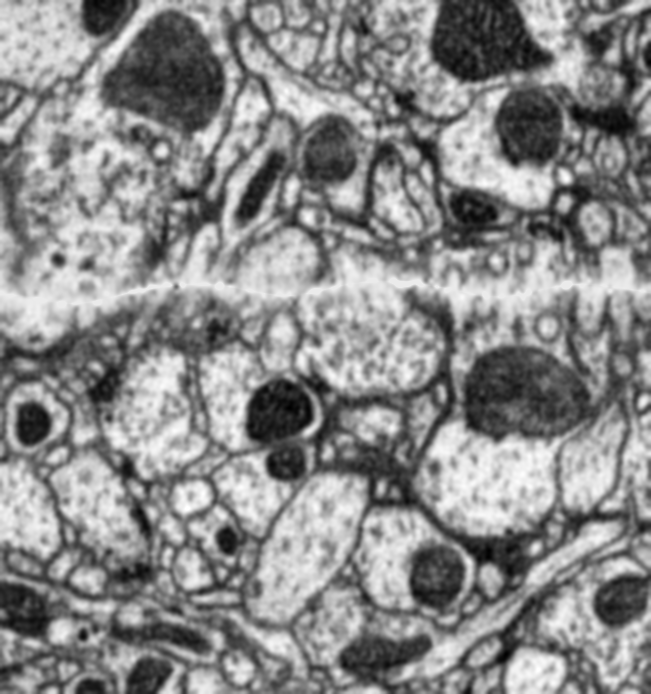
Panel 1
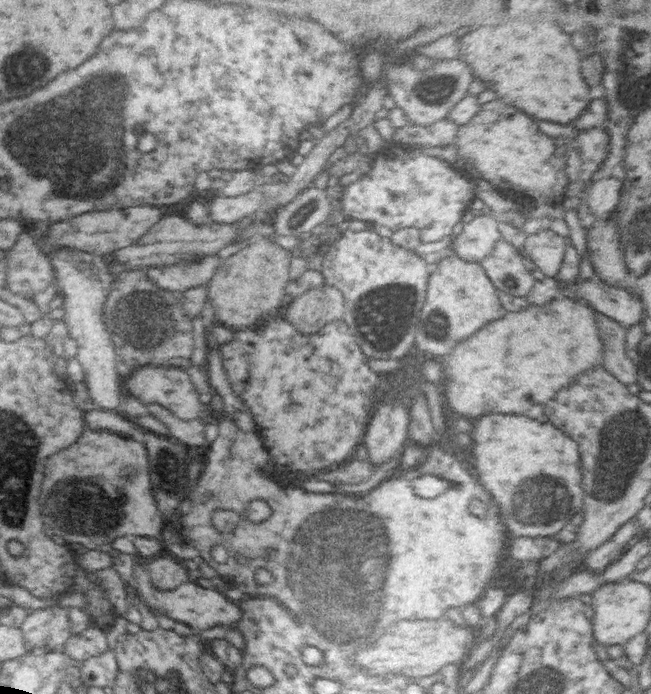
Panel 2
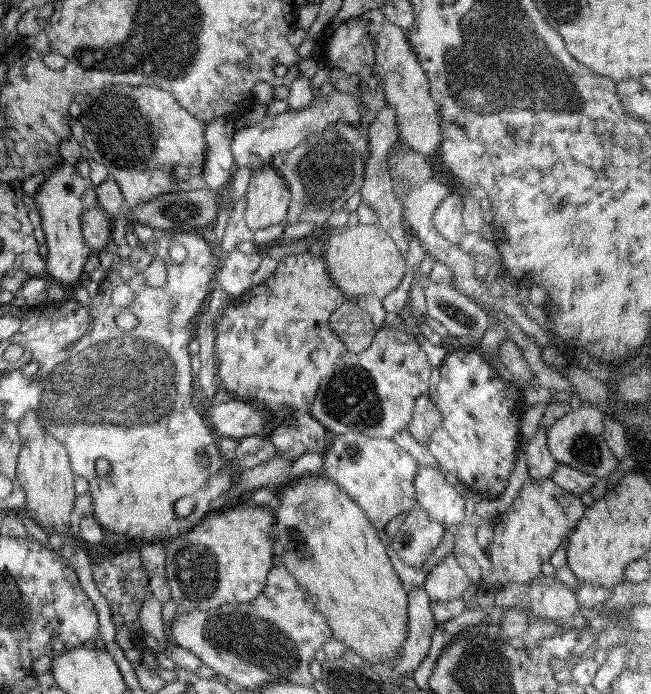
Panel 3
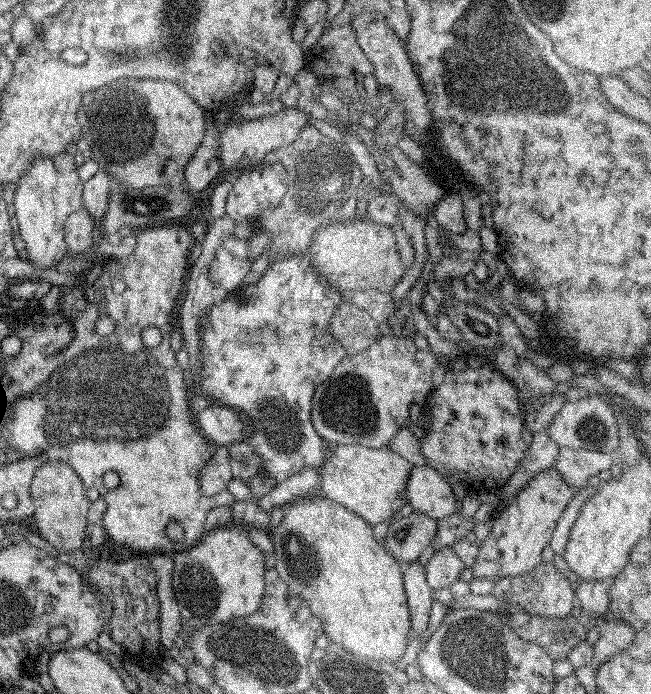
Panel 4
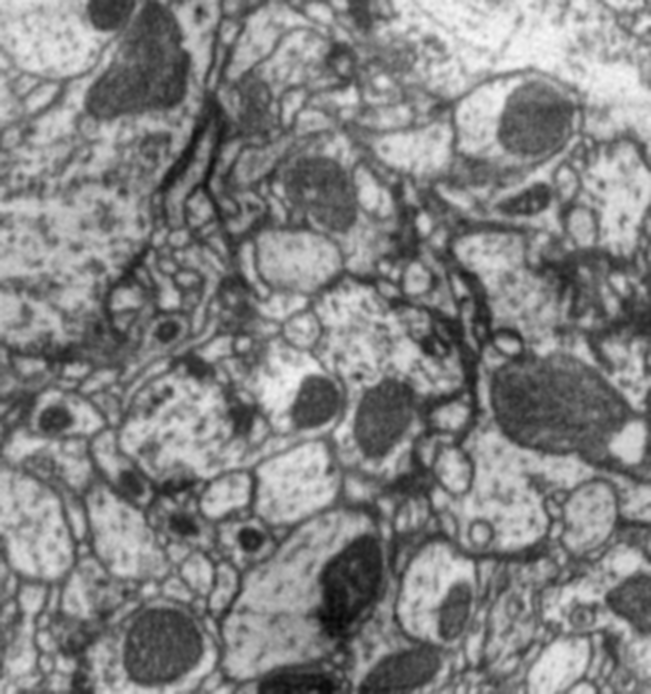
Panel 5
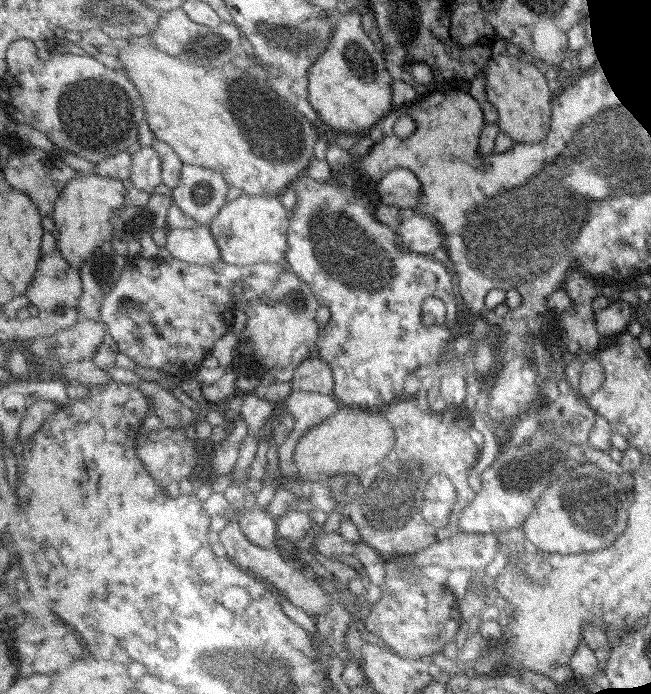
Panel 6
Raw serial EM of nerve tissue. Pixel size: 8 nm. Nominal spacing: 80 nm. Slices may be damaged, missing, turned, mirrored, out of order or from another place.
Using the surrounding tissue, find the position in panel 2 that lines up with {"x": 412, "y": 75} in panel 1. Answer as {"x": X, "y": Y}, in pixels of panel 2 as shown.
{"x": 41, "y": 389}

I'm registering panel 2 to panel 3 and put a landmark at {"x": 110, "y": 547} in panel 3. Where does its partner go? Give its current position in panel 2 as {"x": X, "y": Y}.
{"x": 505, "y": 586}

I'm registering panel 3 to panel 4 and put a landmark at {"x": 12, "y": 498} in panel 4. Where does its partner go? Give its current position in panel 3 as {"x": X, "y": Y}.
{"x": 1, "y": 484}

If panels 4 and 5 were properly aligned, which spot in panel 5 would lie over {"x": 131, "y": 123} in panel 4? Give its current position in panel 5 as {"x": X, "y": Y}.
{"x": 524, "y": 121}

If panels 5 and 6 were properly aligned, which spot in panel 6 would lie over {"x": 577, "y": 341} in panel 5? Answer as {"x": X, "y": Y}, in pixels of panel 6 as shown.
{"x": 556, "y": 286}

